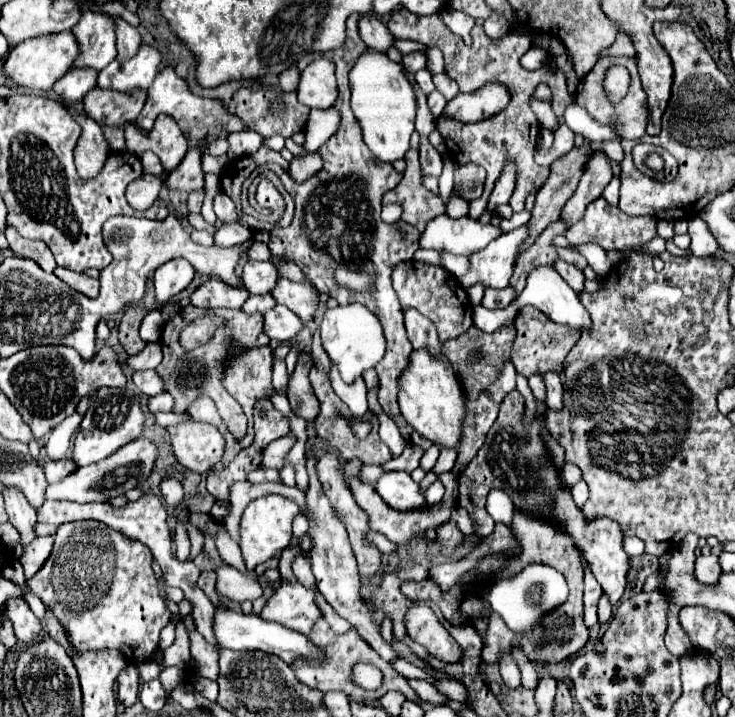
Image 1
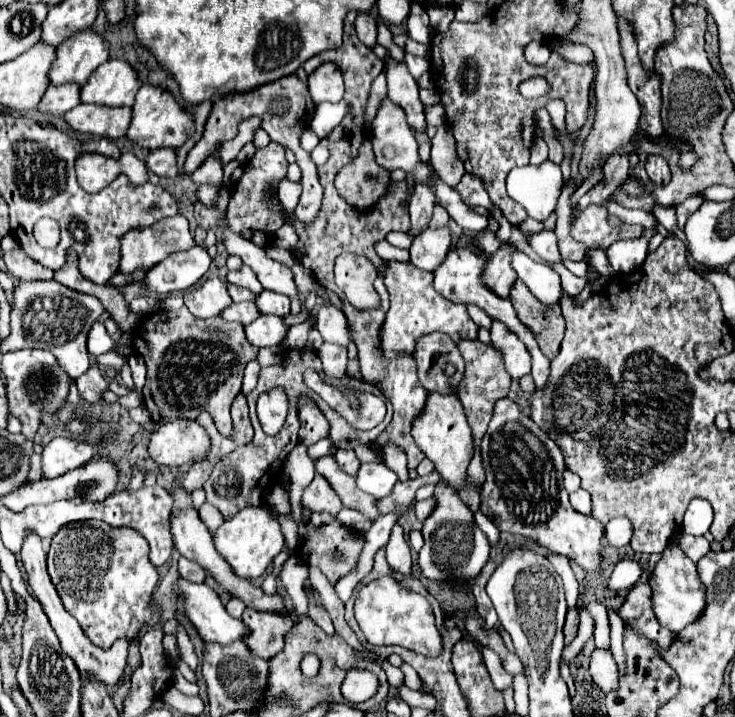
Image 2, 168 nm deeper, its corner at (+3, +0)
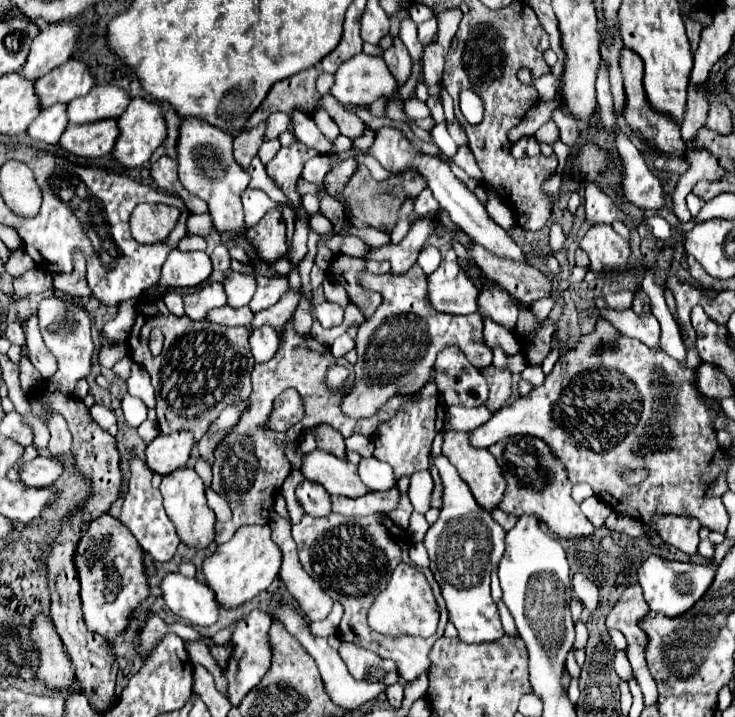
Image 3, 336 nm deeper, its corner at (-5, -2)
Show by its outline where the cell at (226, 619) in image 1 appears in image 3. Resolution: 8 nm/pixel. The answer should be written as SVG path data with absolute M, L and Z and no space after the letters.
M168 574L162 580L162 596L166 606L194 626L214 626L220 616L220 604L214 600L208 584L182 574Z

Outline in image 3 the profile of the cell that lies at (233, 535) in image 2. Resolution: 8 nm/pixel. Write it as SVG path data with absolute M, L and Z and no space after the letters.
M250 524L238 528L228 542L218 544L216 552L204 560L202 570L206 576L206 584L216 594L218 604L222 604L222 608L236 608L252 600L272 584L272 580L280 570L280 562L282 562L282 552L278 552L278 544L274 544L272 540L270 526Z

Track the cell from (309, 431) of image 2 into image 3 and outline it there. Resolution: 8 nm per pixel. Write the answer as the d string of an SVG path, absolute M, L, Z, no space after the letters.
M318 424L312 428L312 434L316 438L316 444L320 450L334 454L338 458L346 458L344 452L344 438L340 436L338 430L334 430L330 424Z

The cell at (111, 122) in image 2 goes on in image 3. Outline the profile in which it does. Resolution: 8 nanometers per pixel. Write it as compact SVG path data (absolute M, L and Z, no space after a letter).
M98 120L98 124L70 124L60 138L62 148L74 152L84 158L98 158L108 154L114 148L114 140L118 138L118 128L114 128L114 120Z

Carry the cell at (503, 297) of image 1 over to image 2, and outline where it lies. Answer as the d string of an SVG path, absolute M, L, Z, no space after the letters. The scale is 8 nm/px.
M500 322L492 324L490 334L492 334L494 348L504 358L504 366L506 366L508 374L514 380L520 380L524 374L530 374L530 354L526 350L526 346L522 346L522 342L518 342L518 338L514 338L506 328L502 328Z

